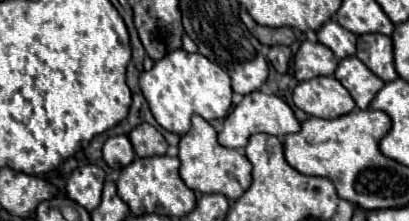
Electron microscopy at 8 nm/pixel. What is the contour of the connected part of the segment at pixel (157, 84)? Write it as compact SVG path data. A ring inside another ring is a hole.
M175 49L173 53L167 53L161 61L155 61L151 71L141 73L139 85L155 121L163 129L173 131L177 135L187 133L189 119L193 113L211 121L225 117L231 107L233 91L229 75L201 53L187 53L185 49Z

